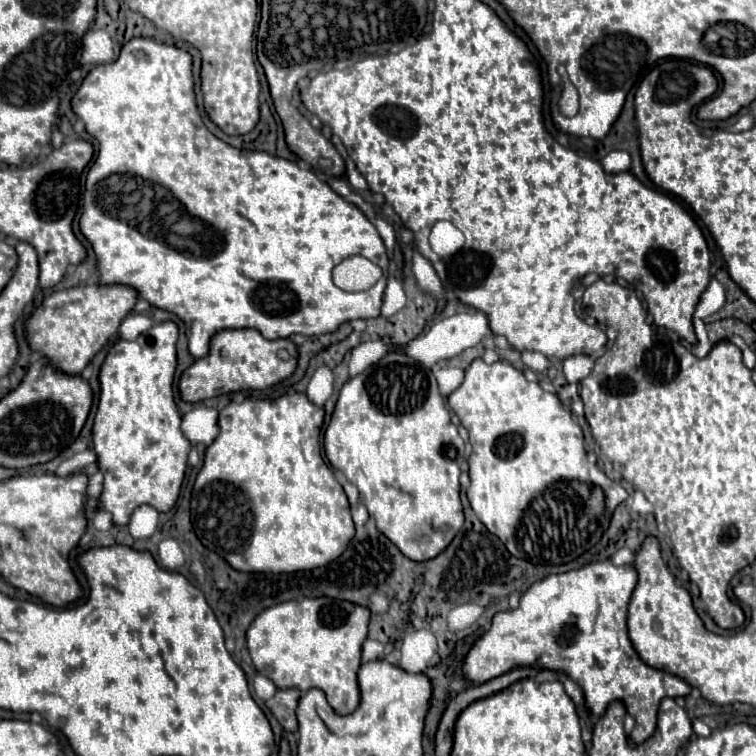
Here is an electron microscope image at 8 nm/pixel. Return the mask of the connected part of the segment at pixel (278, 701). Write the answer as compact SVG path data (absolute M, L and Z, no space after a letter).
M279 689L275 693L275 697L267 699L265 705L269 707L269 711L275 715L275 719L279 721L279 725L285 731L297 731L297 719L295 719L295 707L297 701L301 697L299 689Z

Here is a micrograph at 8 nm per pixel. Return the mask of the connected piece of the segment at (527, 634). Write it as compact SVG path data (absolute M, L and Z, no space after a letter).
M599 561L585 565L581 569L573 569L567 573L549 575L537 583L533 583L519 601L517 609L499 611L495 613L491 627L471 645L463 659L463 677L471 685L485 683L493 677L499 677L511 669L517 667L529 667L529 669L547 669L559 675L571 677L575 683L581 685L585 695L585 705L591 709L595 717L601 717L613 699L619 699L629 715L635 719L635 727L631 731L631 741L643 743L653 731L657 723L657 707L663 697L685 697L691 687L687 683L667 671L653 669L645 665L639 655L635 653L629 635L627 635L627 603L631 599L631 593L637 585L637 571L633 565L615 567L609 561Z

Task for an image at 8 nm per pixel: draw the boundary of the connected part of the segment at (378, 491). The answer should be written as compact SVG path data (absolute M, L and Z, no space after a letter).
M393 351L341 387L323 437L323 447L329 463L343 471L359 489L361 501L377 521L377 529L391 539L405 557L413 561L433 559L433 555L446 549L453 535L463 527L465 517L459 501L459 461L463 459L465 443L449 419L449 411L439 395L433 373L409 355Z

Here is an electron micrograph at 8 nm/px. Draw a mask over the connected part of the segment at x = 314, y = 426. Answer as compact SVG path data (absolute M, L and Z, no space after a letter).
M305 393L283 394L274 400L245 398L242 402L231 401L225 409L219 411L219 435L207 447L205 461L201 471L197 473L193 495L191 495L191 523L195 529L195 535L199 541L209 549L221 555L233 569L237 571L259 571L259 573L293 573L293 571L305 571L323 567L331 561L335 561L349 545L349 541L355 535L355 525L351 513L349 513L349 501L343 491L343 487L335 481L333 471L325 465L321 451L319 451L319 435L323 425L323 407L311 403Z

